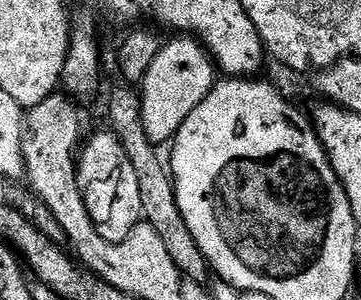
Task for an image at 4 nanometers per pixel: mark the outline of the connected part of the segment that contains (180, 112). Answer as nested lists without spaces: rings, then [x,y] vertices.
[[[188,35],[176,40],[180,41],[161,44],[158,59],[150,63],[150,71],[146,71],[139,90],[142,127],[146,127],[146,135],[157,147],[167,146],[175,138],[182,123],[186,123],[190,111],[194,111],[194,107],[198,107],[198,103],[210,95],[218,80],[218,70],[208,50],[199,41]]]

